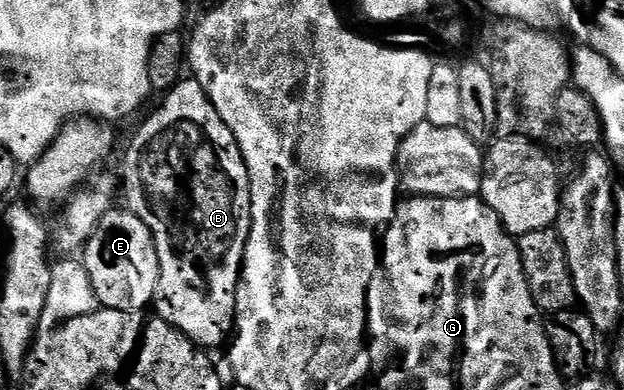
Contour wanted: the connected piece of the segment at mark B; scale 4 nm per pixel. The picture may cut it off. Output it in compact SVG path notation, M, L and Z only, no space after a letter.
M195 78L181 79L180 83L168 89L160 108L156 108L148 116L148 121L136 132L136 137L132 140L132 152L136 156L128 156L124 164L132 168L125 174L124 180L130 187L140 188L144 191L144 200L148 203L148 208L139 209L138 215L144 220L152 232L153 240L156 243L158 262L160 263L160 277L155 289L154 312L160 316L167 324L171 324L180 332L184 333L193 344L201 349L216 348L220 343L227 341L233 335L236 323L236 287L240 285L240 269L244 267L244 247L250 234L252 225L252 199L250 198L250 178L246 170L246 162L240 153L238 142L234 134L222 122L218 110L208 101L208 95L202 90L202 86Z

